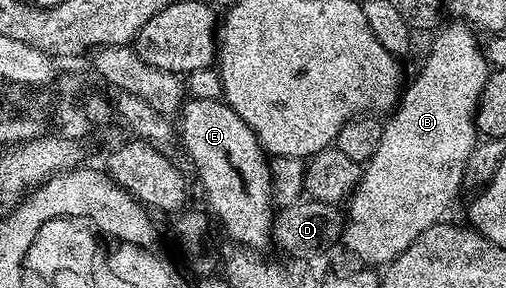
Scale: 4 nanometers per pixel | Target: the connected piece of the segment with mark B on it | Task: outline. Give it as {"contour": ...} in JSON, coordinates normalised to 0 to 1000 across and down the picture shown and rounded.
{"contour":[[[891,76],[899,83],[877,80],[874,94],[858,115],[860,142],[852,153],[852,170],[844,181],[844,198],[836,208],[836,226],[828,236],[828,253],[820,264],[820,281],[806,288],[792,323],[792,344],[781,365],[777,385],[763,406],[765,434],[755,434],[749,458],[749,490],[741,510],[741,531],[723,559],[709,615],[709,642],[690,684],[690,705],[682,722],[682,774],[674,830],[676,854],[688,861],[709,903],[719,903],[725,924],[763,924],[777,913],[796,872],[812,851],[840,799],[848,799],[858,778],[870,774],[875,750],[891,722],[891,705],[899,694],[899,677],[917,649],[915,608],[919,604],[921,569],[927,563],[927,542],[943,503],[943,392],[947,385],[947,344],[955,323],[955,302],[966,260],[966,212],[957,156],[947,153],[949,128],[925,87],[913,76]]]}

